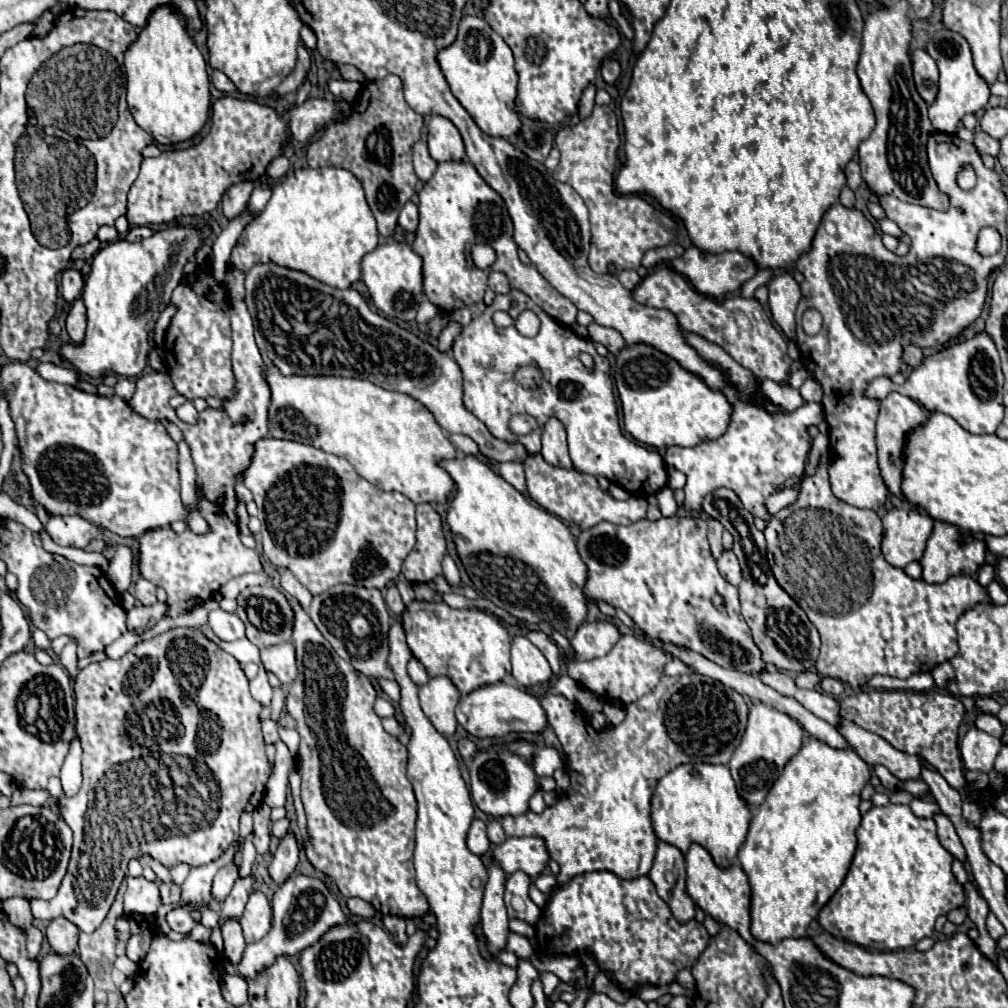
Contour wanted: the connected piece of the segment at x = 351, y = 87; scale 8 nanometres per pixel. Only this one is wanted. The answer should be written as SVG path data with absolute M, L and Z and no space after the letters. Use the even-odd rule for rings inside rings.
M331 80L329 82L329 90L337 96L337 98L343 98L347 104L355 104L357 96L359 96L359 90L361 90L361 84L359 82L347 82L347 80Z

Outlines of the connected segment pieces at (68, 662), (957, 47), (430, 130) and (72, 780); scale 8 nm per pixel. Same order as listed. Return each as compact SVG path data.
M73 640L63 648L63 652L59 654L59 660L61 660L61 664L69 670L71 678L75 680L77 674L79 674L79 666L77 666L77 654L75 654L75 642L73 642Z
M937 30L933 32L933 36L929 38L925 50L931 54L931 58L937 62L939 66L939 94L937 100L929 106L929 118L931 124L937 132L943 134L955 134L957 132L957 124L961 122L961 118L965 114L975 114L979 108L987 106L989 100L989 86L985 82L985 78L975 70L973 66L973 58L971 58L971 48L967 44L967 40L963 36L959 36L957 32L951 30Z
M431 116L431 122L427 124L427 142L429 154L435 162L459 162L465 158L465 146L459 130L443 116Z
M77 738L71 742L69 754L67 754L61 774L59 774L59 780L61 780L65 796L69 796L69 798L73 794L77 794L81 788L81 782L83 782L83 778L81 778L81 746L79 746Z

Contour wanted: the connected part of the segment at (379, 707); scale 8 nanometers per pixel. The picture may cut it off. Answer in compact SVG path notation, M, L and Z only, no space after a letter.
M377 698L375 700L375 714L377 716L381 716L381 718L385 718L385 716L395 716L395 708L393 708L393 704L387 700L387 698Z

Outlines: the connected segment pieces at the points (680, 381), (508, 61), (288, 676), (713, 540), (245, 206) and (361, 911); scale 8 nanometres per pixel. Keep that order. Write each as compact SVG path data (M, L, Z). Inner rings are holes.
M635 344L635 346L625 346L615 362L615 386L619 392L621 400L621 410L623 410L623 428L629 432L637 442L645 446L653 446L657 450L665 450L669 446L695 446L713 438L719 438L727 430L727 422L731 418L731 404L725 400L721 392L713 392L707 388L707 384L697 378L691 372L685 372L675 360L669 356L661 354L659 350L645 346L645 344Z
M463 18L455 46L439 52L439 66L451 86L453 96L461 102L461 106L471 114L475 124L485 134L509 138L521 132L523 124L517 110L517 72L513 68L513 52L483 18ZM483 42L489 48L485 48Z
M291 642L271 646L261 650L261 662L267 670L271 670L283 686L289 686L297 678L297 662L295 662L295 646Z
M709 518L709 544L711 544L711 552L715 558L719 558L719 554L723 552L723 546L721 546L721 534L723 534L723 524L719 520L713 520Z
M239 182L225 192L221 208L227 220L233 220L235 216L241 216L243 212L249 210L251 190L253 190L253 182Z
M349 898L349 900L347 900L347 906L349 906L351 914L355 914L355 916L361 916L361 918L373 918L373 916L375 916L373 906L371 906L369 902L365 902L365 900Z

